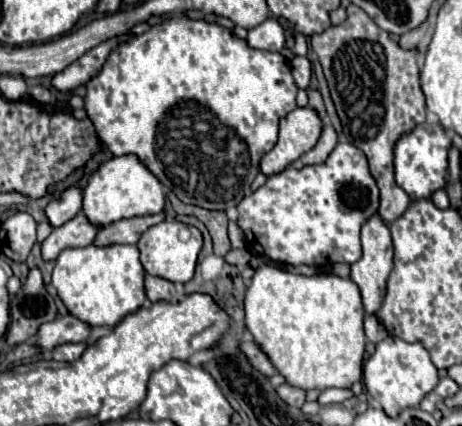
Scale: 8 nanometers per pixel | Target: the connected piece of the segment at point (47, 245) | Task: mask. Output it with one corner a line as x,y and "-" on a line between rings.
78,213
68,223
52,229
52,233
40,245
42,247
42,257
46,261
52,261
66,247
86,247
86,245
92,245
100,231
102,231
100,225
90,223
88,217
84,217
84,213

